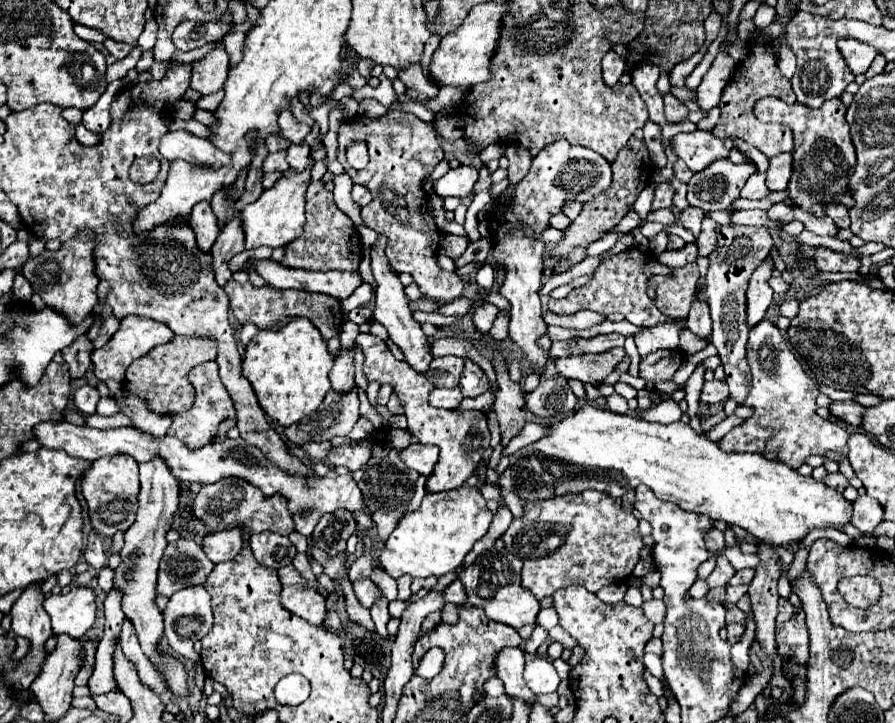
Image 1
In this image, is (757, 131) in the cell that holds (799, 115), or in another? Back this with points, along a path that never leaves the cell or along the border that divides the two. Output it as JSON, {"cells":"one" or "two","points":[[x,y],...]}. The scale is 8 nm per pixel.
{"cells":"two","points":[[794,147],[794,136],[790,126],[784,125],[783,123],[764,123],[761,122],[755,116],[754,109],[756,103],[758,102]]}

